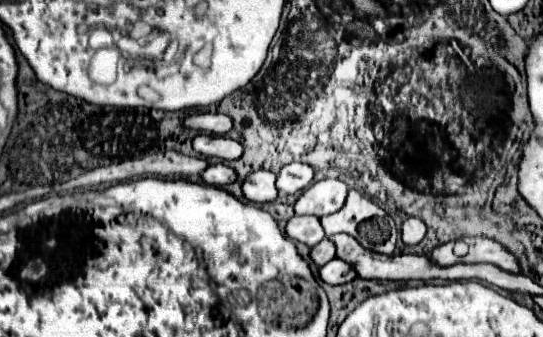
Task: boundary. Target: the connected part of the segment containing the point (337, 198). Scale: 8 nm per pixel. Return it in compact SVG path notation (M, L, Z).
M322 179L310 185L300 199L296 201L296 213L298 215L316 215L324 217L330 213L336 213L344 207L348 195L348 185L340 179Z

